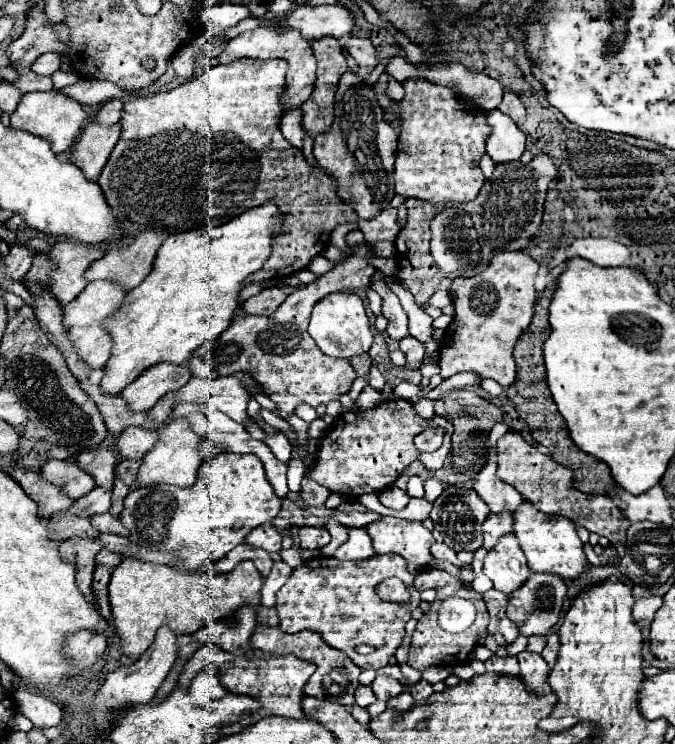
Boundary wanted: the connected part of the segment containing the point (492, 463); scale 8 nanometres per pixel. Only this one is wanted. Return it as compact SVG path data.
M492 450L488 452L486 466L474 478L474 490L490 506L490 510L494 514L502 514L504 510L514 514L516 508L524 502L522 496L510 484L498 480L498 476L496 476L496 456L494 456Z

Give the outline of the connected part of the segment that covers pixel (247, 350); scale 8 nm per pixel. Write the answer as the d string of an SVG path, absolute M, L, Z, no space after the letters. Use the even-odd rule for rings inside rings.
M366 244L352 248L356 256L348 258L346 262L334 266L316 284L308 284L300 290L294 290L282 306L272 316L250 316L244 310L238 310L228 326L220 334L218 340L212 340L196 350L196 356L202 360L208 360L210 366L220 374L236 374L236 372L248 372L262 390L272 398L276 404L276 412L280 418L288 420L296 406L308 404L312 408L318 408L320 404L330 404L332 400L338 400L342 394L346 394L356 378L356 372L350 364L350 360L336 360L326 358L318 346L314 346L314 340L308 334L308 322L310 312L314 304L328 294L334 292L352 292L358 288L370 286L370 278L376 272L368 264L370 248ZM238 328L238 330L236 330ZM240 328L250 328L240 330Z

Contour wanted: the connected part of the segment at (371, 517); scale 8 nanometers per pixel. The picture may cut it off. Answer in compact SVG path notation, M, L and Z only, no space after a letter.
M332 510L332 512L334 512L334 520L346 528L364 528L364 526L378 522L382 518L376 512L350 512L350 514L342 514L338 510Z

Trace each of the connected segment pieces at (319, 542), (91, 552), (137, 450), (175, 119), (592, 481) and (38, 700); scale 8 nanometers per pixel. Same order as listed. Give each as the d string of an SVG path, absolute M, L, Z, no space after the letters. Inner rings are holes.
M300 528L298 536L304 550L320 550L330 542L330 534L324 528Z
M70 538L70 540L62 542L62 546L58 548L62 560L74 564L76 576L78 576L78 586L80 586L82 594L86 596L86 600L94 606L96 606L96 598L92 594L92 574L96 568L94 558L100 550L102 550L102 544L94 538Z
M126 428L118 442L116 442L116 452L120 458L126 460L142 460L142 456L156 444L158 432L148 432L142 428Z
M242 58L242 60L234 60L230 64L216 64L216 66L210 66L206 68L198 78L170 90L170 92L160 92L156 96L134 96L130 98L126 104L124 104L124 112L122 112L122 118L120 118L120 140L118 144L114 146L100 178L98 178L98 184L102 186L102 192L108 200L108 204L112 206L112 210L142 226L142 228L152 228L156 232L166 232L166 234L176 234L176 232L186 232L186 230L194 230L194 228L202 228L202 226L220 226L220 224L226 224L230 222L232 218L236 218L238 214L254 208L254 206L262 206L266 200L272 200L280 214L286 216L284 224L282 224L282 230L274 236L274 242L272 242L272 256L264 262L262 270L256 270L254 276L250 276L244 286L248 284L254 284L254 282L264 282L264 280L270 280L270 278L286 278L286 276L292 276L296 274L298 270L304 270L310 260L318 254L322 254L326 250L326 244L330 240L330 234L332 230L338 226L338 224L344 224L344 222L356 222L360 224L360 230L364 232L365 240L380 240L380 238L386 238L386 240L396 240L398 236L398 224L396 224L396 212L392 206L382 210L382 214L378 214L378 218L374 218L374 222L360 222L358 218L354 218L354 210L350 210L350 206L346 206L344 202L338 202L338 196L336 196L336 190L334 190L334 180L330 176L326 176L326 172L322 172L320 168L312 168L304 156L302 156L302 150L290 146L288 150L288 140L282 136L280 132L280 126L278 126L278 94L282 94L282 86L284 86L284 76L286 76L286 62L278 62L278 60L252 60L252 58Z
M554 284L546 288L542 300L536 304L532 324L528 326L526 334L520 338L520 342L514 348L514 358L516 358L516 364L518 364L518 376L516 376L514 388L510 386L506 390L506 396L512 402L512 406L518 410L518 414L526 420L534 442L544 446L544 450L552 456L554 462L558 462L558 464L562 464L562 466L566 466L574 472L574 486L578 490L588 492L588 494L608 494L608 482L612 480L608 466L600 460L594 460L594 456L584 454L580 448L576 448L576 444L568 436L568 428L564 424L564 418L558 412L556 402L552 400L552 394L550 394L548 384L546 384L546 368L544 368L544 358L542 358L542 346L544 346L544 340L550 334L548 304L550 304L552 292L554 292Z
M18 692L14 694L14 706L20 714L24 714L36 728L58 726L62 720L62 708L54 704L48 696L38 692Z

